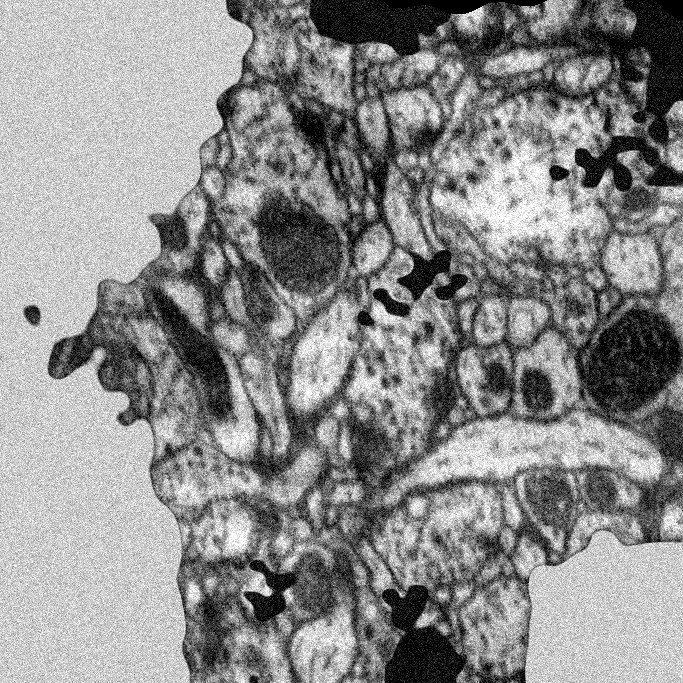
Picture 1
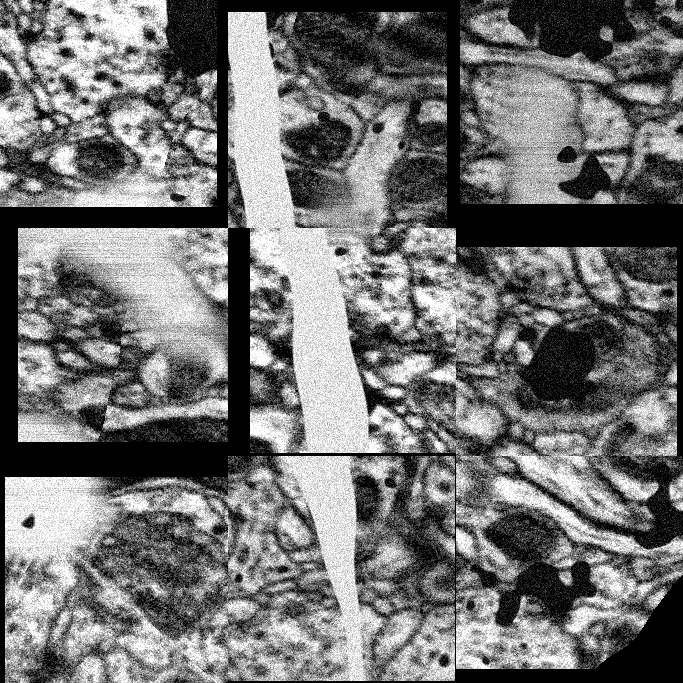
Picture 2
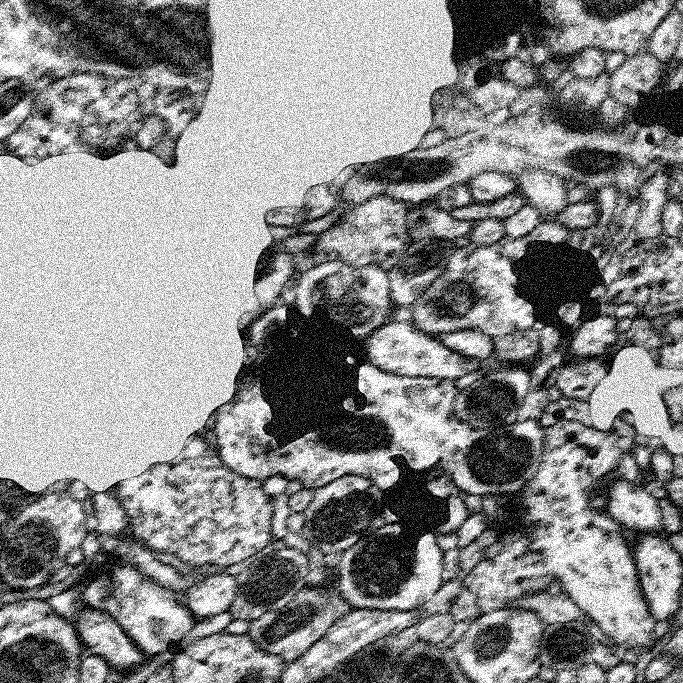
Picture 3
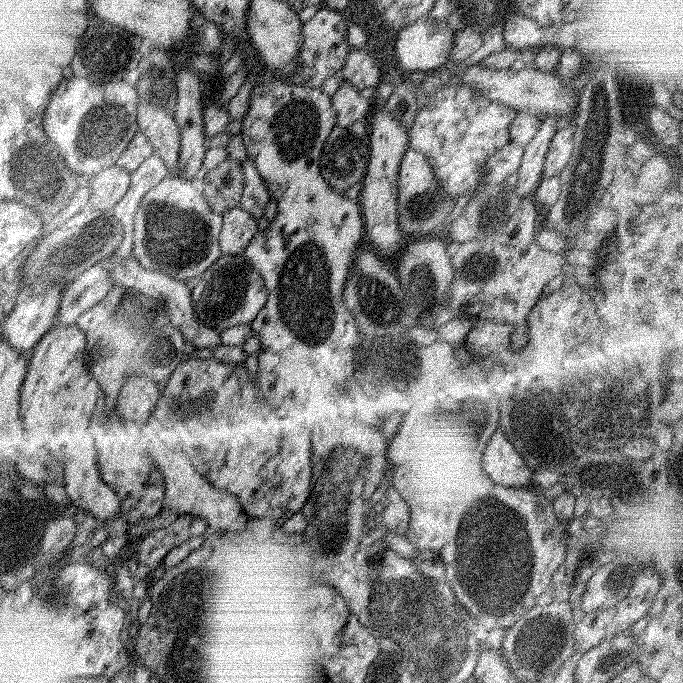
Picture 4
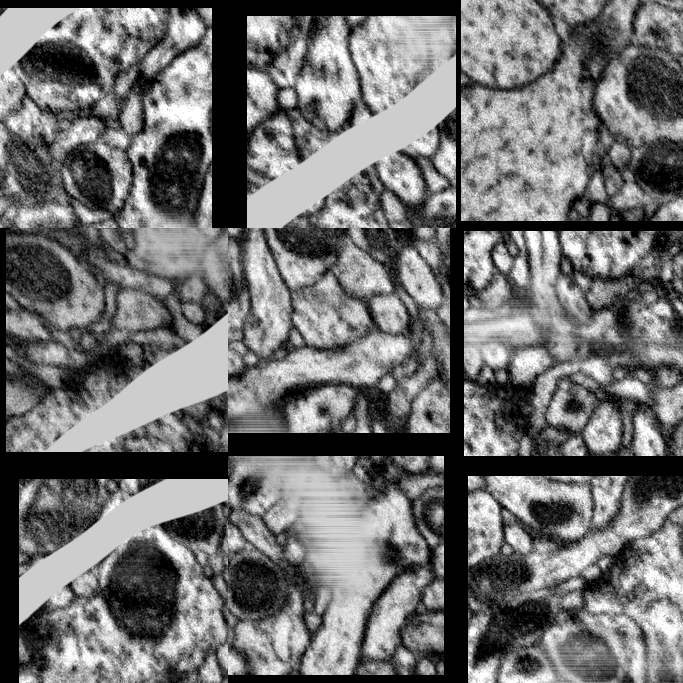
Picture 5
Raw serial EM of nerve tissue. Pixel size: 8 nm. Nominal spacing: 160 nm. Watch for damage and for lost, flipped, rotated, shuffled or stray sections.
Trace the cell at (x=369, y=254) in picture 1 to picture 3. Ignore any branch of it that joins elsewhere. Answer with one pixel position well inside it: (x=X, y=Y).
(x=470, y=345)

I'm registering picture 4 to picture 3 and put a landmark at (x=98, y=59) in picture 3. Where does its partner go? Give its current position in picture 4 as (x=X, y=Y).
(x=677, y=562)

